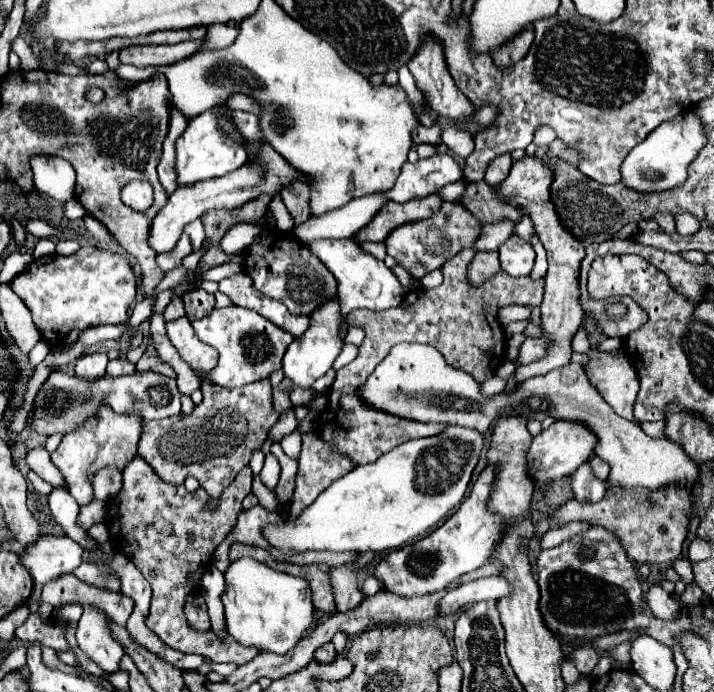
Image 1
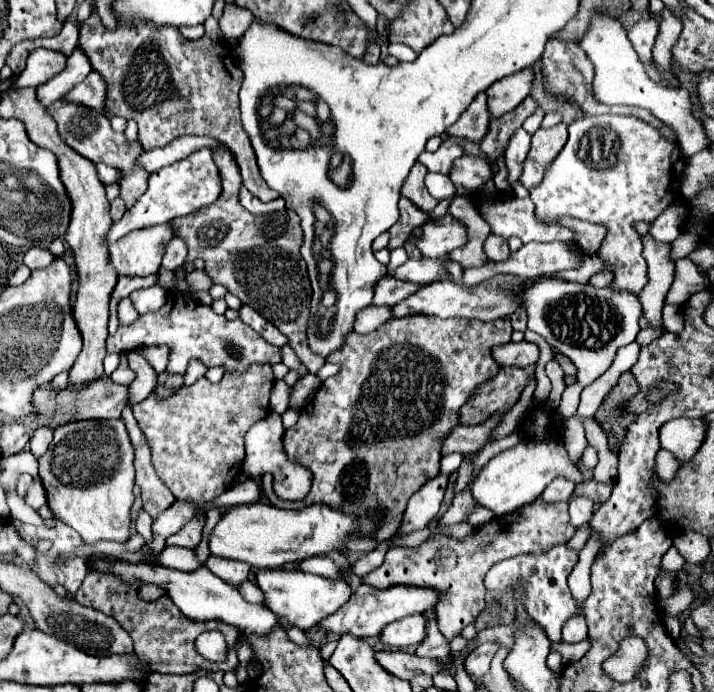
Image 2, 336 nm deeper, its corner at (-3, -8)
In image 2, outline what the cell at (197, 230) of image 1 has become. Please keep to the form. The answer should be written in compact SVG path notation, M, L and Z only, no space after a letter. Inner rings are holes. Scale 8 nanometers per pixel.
M173 238L167 244L165 256L163 256L163 268L177 270L187 260L187 244L181 238Z

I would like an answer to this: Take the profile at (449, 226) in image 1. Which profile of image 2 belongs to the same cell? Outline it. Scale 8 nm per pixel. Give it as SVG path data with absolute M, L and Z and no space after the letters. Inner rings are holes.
M489 234L489 238L485 240L485 246L483 246L485 254L489 260L497 262L497 260L507 260L509 258L509 246L507 246L507 240L501 238L501 236L495 236L495 234Z

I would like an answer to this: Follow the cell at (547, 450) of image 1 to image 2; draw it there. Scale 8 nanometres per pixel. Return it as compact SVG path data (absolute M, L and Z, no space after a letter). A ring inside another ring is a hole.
M545 438L541 442L523 440L517 446L491 458L479 470L471 486L471 492L479 506L493 510L497 516L503 516L503 514L511 514L519 510L521 506L535 502L535 498L539 498L545 486L549 486L555 478L567 478L567 480L573 480L575 484L583 480L581 472L577 470L577 466L567 454L563 440L561 438Z

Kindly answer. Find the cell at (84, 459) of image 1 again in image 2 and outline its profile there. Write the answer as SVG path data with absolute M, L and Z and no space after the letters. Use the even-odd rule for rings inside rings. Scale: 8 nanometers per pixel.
M103 420L103 422L73 422L71 426L61 426L55 430L55 438L49 450L39 458L39 478L47 490L47 504L53 514L67 526L79 532L87 544L99 540L127 542L131 534L129 510L133 506L133 486L135 486L135 466L133 466L133 446L125 430L123 420Z

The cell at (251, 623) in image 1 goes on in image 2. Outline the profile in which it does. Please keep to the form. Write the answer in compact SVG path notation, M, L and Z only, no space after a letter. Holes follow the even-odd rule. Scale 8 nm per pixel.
M259 570L255 574L257 586L263 592L263 606L269 608L279 622L289 622L291 626L307 632L317 626L323 618L337 612L351 596L351 588L345 580L329 580L305 572L285 572L285 570Z

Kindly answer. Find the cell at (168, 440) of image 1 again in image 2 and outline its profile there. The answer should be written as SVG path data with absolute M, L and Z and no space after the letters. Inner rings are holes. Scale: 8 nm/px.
M255 366L255 370L249 370L249 374L224 374L218 383L211 383L203 377L189 387L182 385L171 398L163 402L159 402L155 396L149 396L143 402L131 406L135 420L149 438L153 466L159 478L169 486L169 490L179 502L193 502L197 506L197 516L203 516L205 504L213 502L225 490L229 490L243 472L243 460L245 460L243 438L255 422L263 420L271 412L269 394L273 382L275 376L271 366Z

